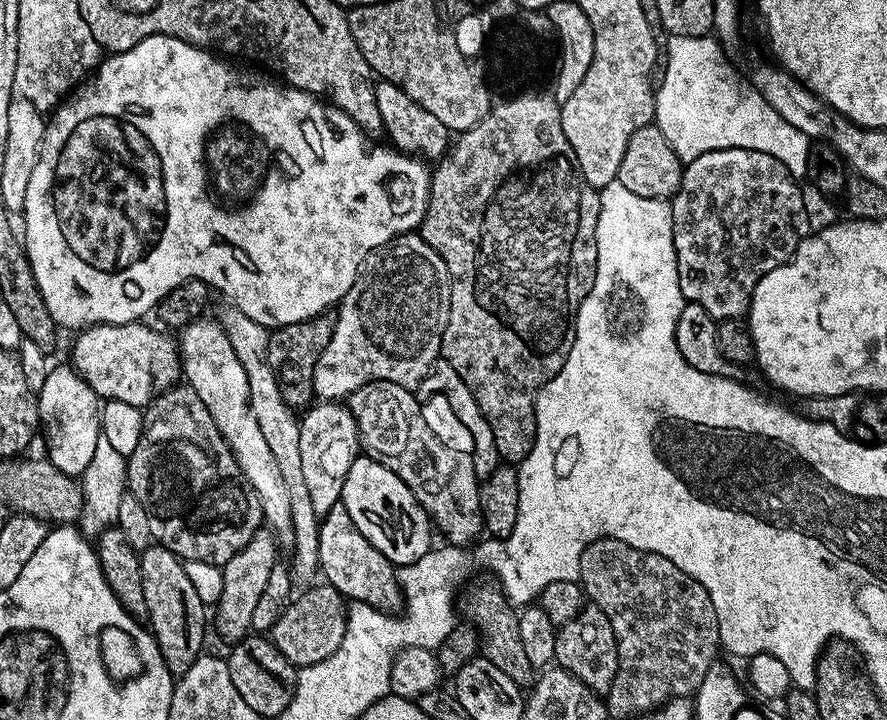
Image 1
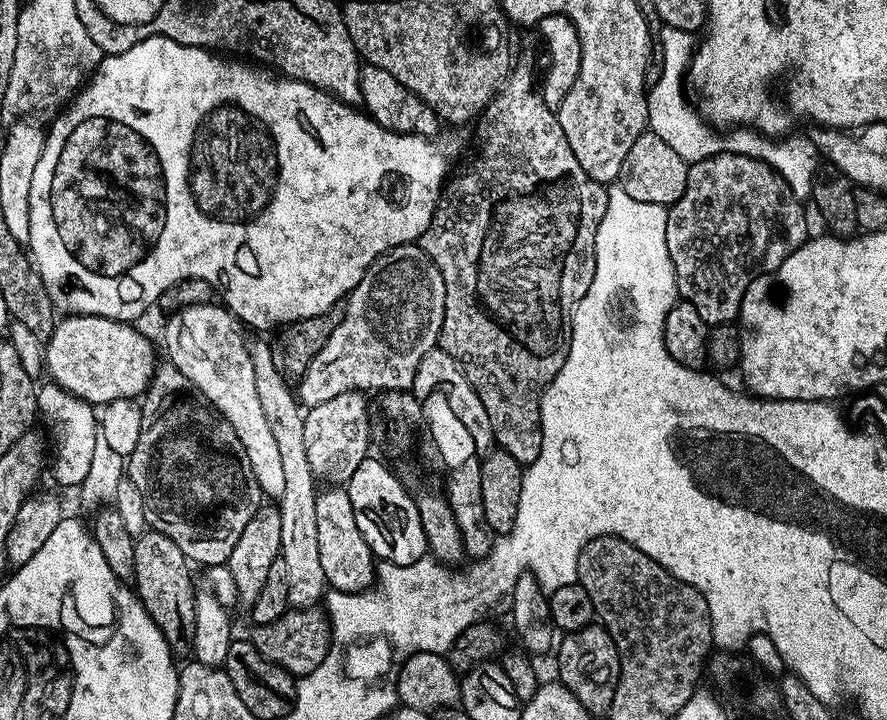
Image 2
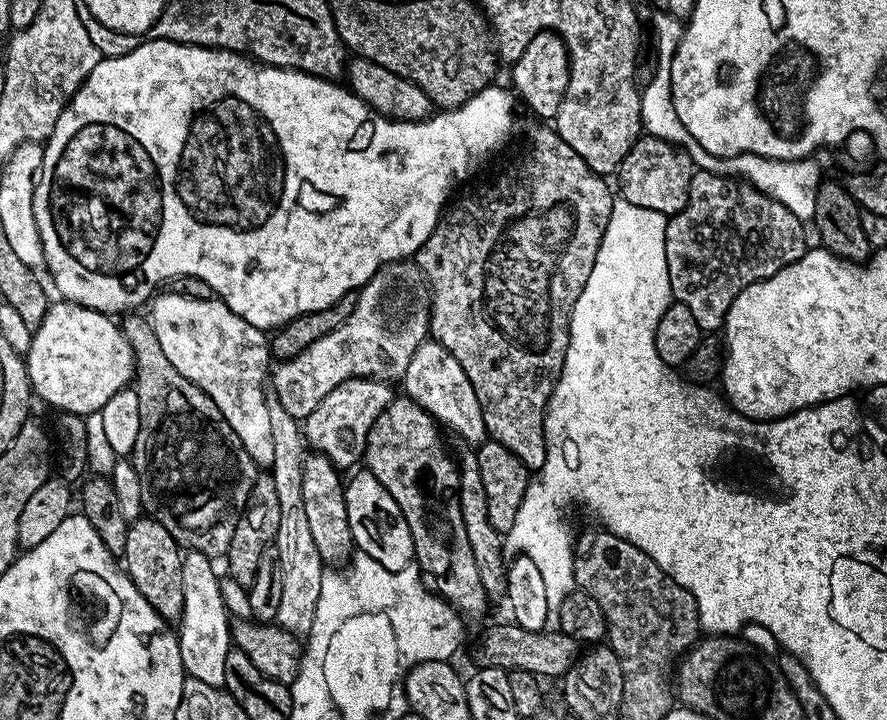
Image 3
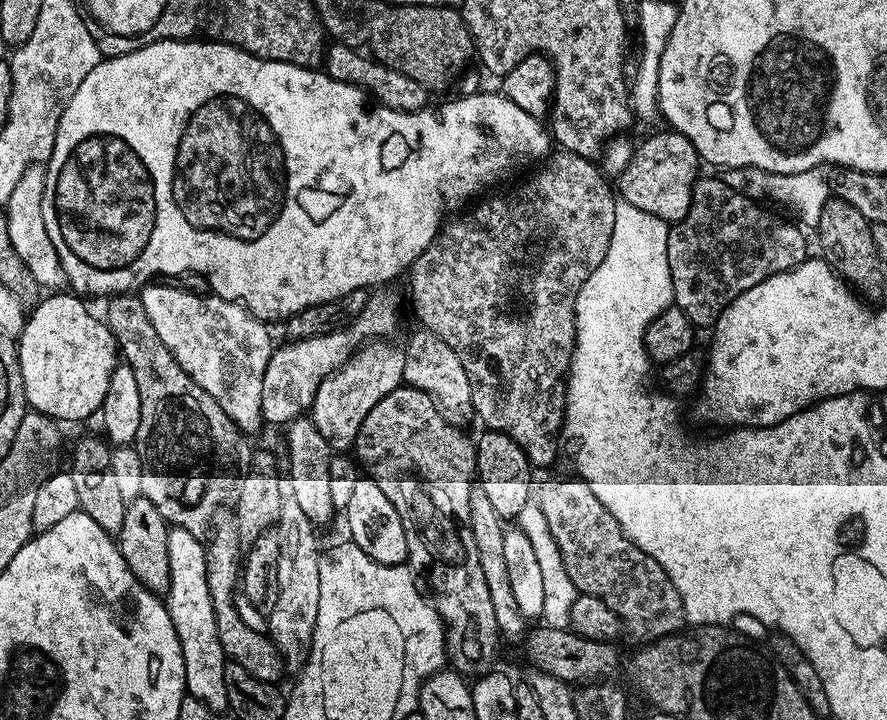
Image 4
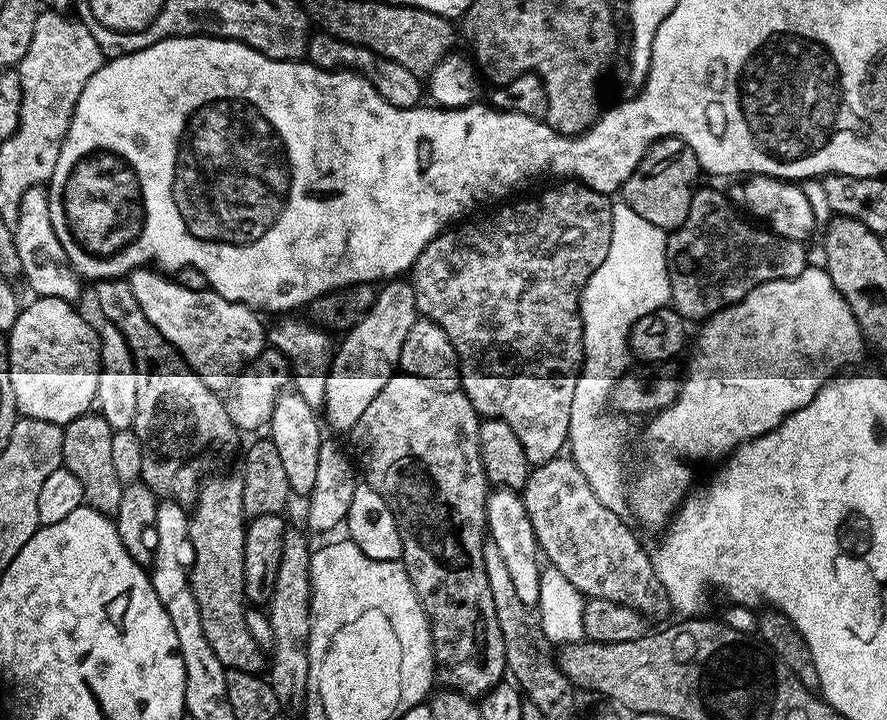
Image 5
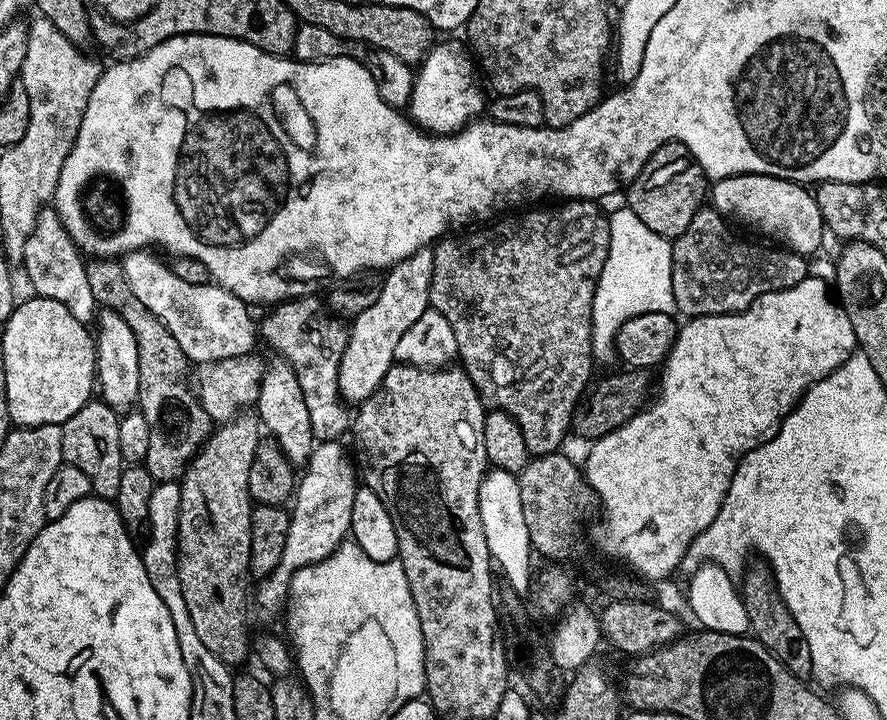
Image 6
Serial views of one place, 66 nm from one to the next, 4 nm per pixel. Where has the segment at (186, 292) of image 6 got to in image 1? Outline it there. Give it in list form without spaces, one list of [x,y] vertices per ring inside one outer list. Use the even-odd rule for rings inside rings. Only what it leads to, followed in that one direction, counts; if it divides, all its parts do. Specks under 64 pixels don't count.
[[[201,318],[179,329],[178,347],[183,379],[187,387],[194,389],[198,398],[206,402],[210,418],[214,418],[218,430],[235,454],[242,474],[258,494],[260,509],[264,511],[263,523],[271,529],[281,545],[291,546],[294,542],[294,530],[286,478],[282,478],[274,453],[270,451],[270,445],[266,443],[262,430],[258,430],[258,422],[254,422],[254,414],[248,401],[246,372],[242,370],[242,364],[234,354],[234,346],[230,346],[230,338],[225,334],[224,327],[215,319],[208,319]]]

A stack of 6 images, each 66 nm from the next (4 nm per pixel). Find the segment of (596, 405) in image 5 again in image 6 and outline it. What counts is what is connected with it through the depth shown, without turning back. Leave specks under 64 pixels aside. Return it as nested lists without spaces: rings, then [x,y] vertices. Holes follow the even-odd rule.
[[[621,206],[616,213],[611,213],[608,225],[610,226],[610,250],[606,253],[606,266],[602,266],[602,274],[596,283],[596,293],[594,294],[594,302],[592,303],[592,355],[597,361],[613,359],[616,347],[616,335],[622,326],[622,322],[626,322],[638,314],[646,314],[647,312],[676,312],[674,290],[672,289],[672,246],[669,237],[654,234],[654,230],[650,230],[650,226],[646,226],[646,222],[642,222],[642,218],[638,218],[638,214],[634,214],[631,208],[627,206]]]

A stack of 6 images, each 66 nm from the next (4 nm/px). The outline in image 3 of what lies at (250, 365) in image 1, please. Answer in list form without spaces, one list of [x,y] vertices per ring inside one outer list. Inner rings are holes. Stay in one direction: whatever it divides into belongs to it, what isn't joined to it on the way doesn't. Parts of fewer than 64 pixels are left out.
[[[269,399],[268,409],[270,435],[274,437],[274,462],[270,465],[270,475],[280,507],[280,525],[274,541],[274,556],[282,566],[282,598],[275,623],[296,637],[304,638],[312,630],[314,610],[318,610],[318,593],[322,590],[322,574],[326,571],[326,565],[320,559],[318,546],[314,546],[310,521],[306,519],[306,506],[302,502],[302,474],[306,455],[304,433],[298,421],[286,414],[279,400]]]

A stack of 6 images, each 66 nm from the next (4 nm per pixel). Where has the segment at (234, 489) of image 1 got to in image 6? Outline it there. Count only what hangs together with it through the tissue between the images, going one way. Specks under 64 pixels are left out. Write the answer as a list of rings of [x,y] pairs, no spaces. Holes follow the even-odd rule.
[[[89,259],[86,263],[86,279],[90,282],[90,290],[94,294],[100,308],[114,310],[134,330],[134,338],[138,338],[138,374],[140,375],[140,395],[138,411],[150,422],[150,450],[146,450],[143,465],[150,470],[153,480],[163,482],[183,477],[184,470],[200,447],[208,440],[214,431],[214,422],[200,405],[200,397],[191,387],[184,385],[184,375],[188,372],[190,361],[188,355],[178,346],[174,334],[160,321],[154,313],[146,310],[146,305],[134,295],[130,281],[126,279],[126,270],[119,259],[97,260]]]

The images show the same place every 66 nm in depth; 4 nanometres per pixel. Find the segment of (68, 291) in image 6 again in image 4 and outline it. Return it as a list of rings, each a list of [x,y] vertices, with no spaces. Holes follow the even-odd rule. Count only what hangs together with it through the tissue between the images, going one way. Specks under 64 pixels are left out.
[[[31,164],[18,178],[18,186],[10,193],[10,198],[3,205],[6,210],[6,222],[10,226],[10,243],[14,250],[26,262],[30,274],[38,278],[38,282],[48,290],[56,290],[65,283],[62,262],[58,258],[58,250],[54,250],[54,242],[50,242],[50,234],[46,231],[46,218],[42,218],[42,194],[46,190],[46,168],[44,164]]]

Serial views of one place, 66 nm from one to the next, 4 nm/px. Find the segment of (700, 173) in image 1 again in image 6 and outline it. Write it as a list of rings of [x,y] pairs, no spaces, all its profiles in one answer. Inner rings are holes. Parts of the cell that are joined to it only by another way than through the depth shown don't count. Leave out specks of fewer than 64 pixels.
[[[701,206],[694,214],[694,218],[690,218],[690,226],[685,232],[671,241],[672,289],[674,290],[674,302],[676,303],[677,313],[682,314],[682,312],[685,312],[685,317],[691,318],[694,316],[721,316],[722,314],[730,314],[731,312],[744,312],[762,294],[773,292],[774,290],[782,290],[790,286],[798,286],[798,282],[802,282],[809,276],[807,272],[807,259],[799,256],[797,252],[789,252],[788,249],[783,246],[768,246],[772,248],[763,248],[760,244],[751,244],[750,241],[743,240],[740,236],[735,236],[728,227],[730,227],[729,221],[721,216],[715,208],[711,206]]]

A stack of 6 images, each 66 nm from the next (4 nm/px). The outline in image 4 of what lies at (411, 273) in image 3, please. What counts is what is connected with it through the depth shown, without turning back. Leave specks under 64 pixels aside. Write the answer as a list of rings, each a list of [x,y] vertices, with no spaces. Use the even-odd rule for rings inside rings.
[[[380,286],[369,295],[364,309],[361,310],[347,326],[337,331],[325,332],[311,338],[296,338],[288,342],[292,344],[284,344],[281,348],[280,345],[273,347],[272,356],[268,359],[268,365],[264,371],[264,377],[262,378],[261,417],[263,417],[267,423],[269,420],[270,423],[281,424],[281,426],[303,417],[305,413],[311,409],[314,398],[316,397],[316,391],[322,380],[326,379],[330,373],[338,371],[342,365],[351,358],[352,353],[365,342],[377,338],[391,337],[391,332],[394,331],[399,324],[400,296],[392,289],[392,286]]]

